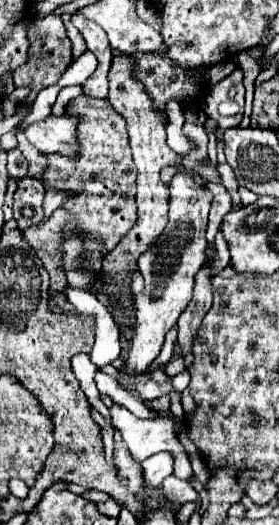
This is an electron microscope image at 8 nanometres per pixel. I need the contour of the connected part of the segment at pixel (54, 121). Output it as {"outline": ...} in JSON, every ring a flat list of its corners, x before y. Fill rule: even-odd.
{"outline":[[65,112,63,116,47,116,25,128,27,140,45,154,61,154,69,160,79,158,77,144,77,116]]}

